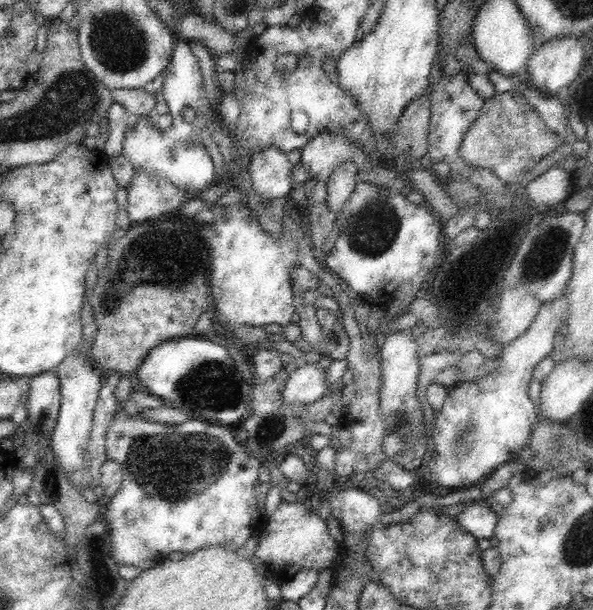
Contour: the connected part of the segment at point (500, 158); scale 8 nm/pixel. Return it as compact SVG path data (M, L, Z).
M517 89L504 93L495 93L483 104L481 113L467 130L458 154L467 164L478 168L488 168L500 180L508 185L520 178L544 156L554 152L565 142L557 138L538 114L528 99Z

